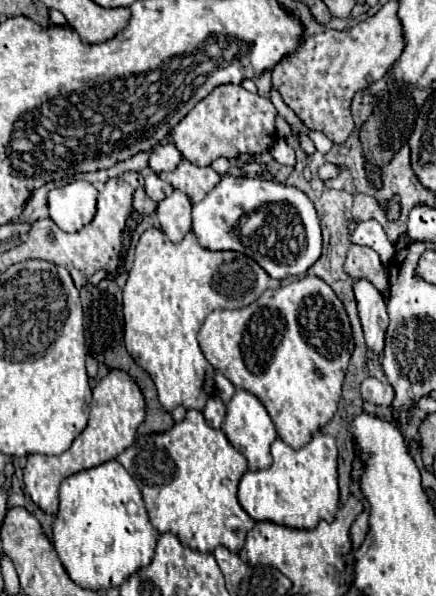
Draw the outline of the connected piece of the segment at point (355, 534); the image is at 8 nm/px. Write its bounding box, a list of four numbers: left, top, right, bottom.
[351,510,369,549]

